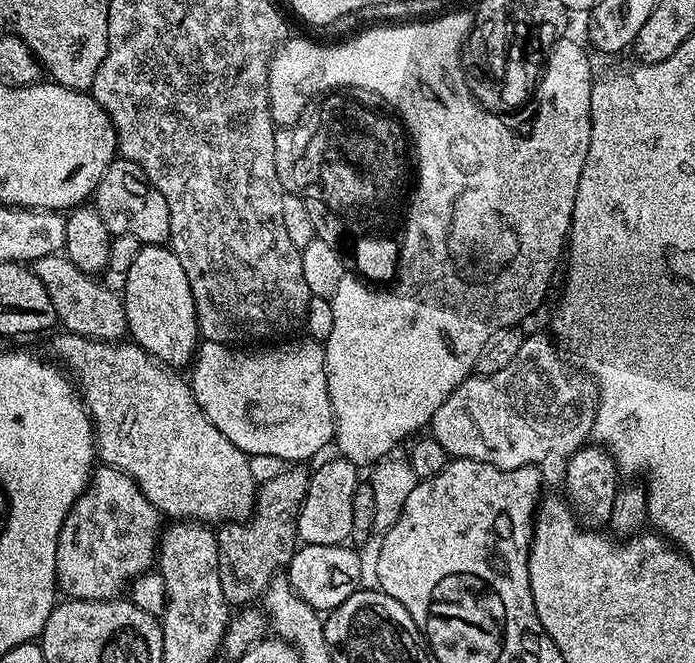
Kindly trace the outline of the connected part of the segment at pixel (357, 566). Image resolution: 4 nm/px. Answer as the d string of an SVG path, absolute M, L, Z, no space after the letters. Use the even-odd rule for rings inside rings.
M301 543L296 553L290 558L286 569L288 585L317 612L327 614L333 608L342 606L350 594L359 592L362 587L360 579L364 576L364 564L355 552L355 547L348 548L347 543L318 546L317 544Z

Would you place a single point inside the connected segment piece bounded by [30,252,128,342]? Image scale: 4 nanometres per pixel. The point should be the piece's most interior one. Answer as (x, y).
(83, 306)

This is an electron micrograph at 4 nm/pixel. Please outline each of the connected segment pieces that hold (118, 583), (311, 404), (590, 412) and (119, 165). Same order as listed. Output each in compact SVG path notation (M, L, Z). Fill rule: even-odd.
M100 466L92 473L88 489L74 502L62 522L56 555L56 586L73 600L115 600L144 572L153 567L158 556L162 513L143 494L135 482L117 468Z
M292 338L287 342L277 343L275 346L277 348L272 348L269 352L248 352L252 350L237 350L235 347L229 346L227 344L219 344L218 342L210 342L209 340L204 340L203 343L197 347L194 353L194 359L190 365L190 373L192 372L192 376L190 375L190 383L192 385L192 393L194 394L194 398L198 402L198 406L202 406L202 410L206 414L206 418L210 418L210 422L214 422L214 426L218 426L218 430L222 430L222 434L226 434L226 438L230 438L230 442L234 442L234 446L238 446L238 450L242 450L250 456L257 456L258 454L270 454L270 458L278 458L279 460L283 460L285 462L308 462L304 460L312 460L315 461L320 451L323 450L324 447L331 445L333 443L334 437L336 435L336 419L334 418L334 414L332 413L332 403L330 402L330 390L328 389L328 383L326 382L326 370L324 369L324 345L321 341L313 340L311 338L303 338L304 340L296 340L300 338Z
M525 335L510 366L498 370L498 374L469 376L453 390L446 402L442 402L442 406L438 406L430 425L431 439L438 441L448 451L449 457L486 462L502 470L514 470L527 464L544 470L559 469L576 451L589 443L596 417L595 399L583 400L580 396L572 396L568 400L567 363L569 361L558 351L551 335Z
M117 158L102 174L94 193L94 207L102 218L106 230L113 236L130 234L140 240L141 245L169 243L170 206L166 206L166 198L162 198L162 190L146 178L146 170L134 162Z

